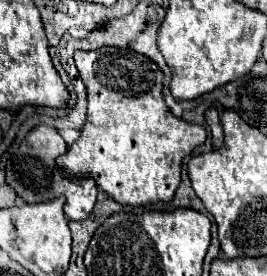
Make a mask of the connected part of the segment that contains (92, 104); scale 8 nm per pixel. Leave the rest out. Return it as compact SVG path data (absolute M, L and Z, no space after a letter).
M99 48L91 52L75 52L75 66L87 86L89 110L81 138L59 156L59 168L69 168L77 174L89 174L99 188L103 188L119 204L145 206L155 202L169 202L181 182L181 162L199 144L207 140L207 130L199 124L185 122L171 114L163 98L163 72L147 56L127 48Z

